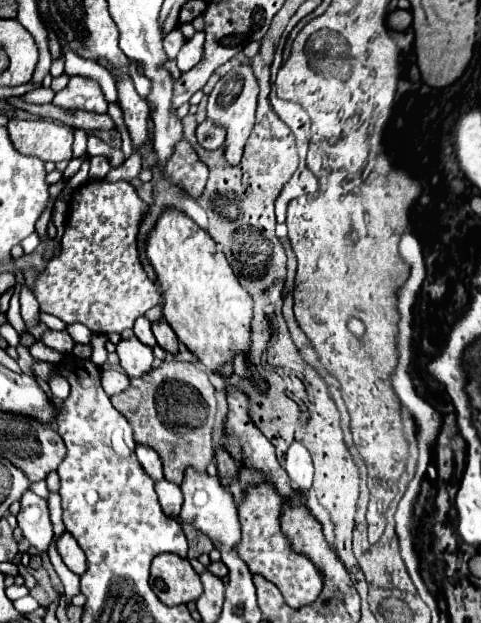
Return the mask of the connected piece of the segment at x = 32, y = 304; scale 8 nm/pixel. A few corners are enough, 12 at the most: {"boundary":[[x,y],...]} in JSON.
{"boundary":[[22,272],[16,280],[22,284],[20,312],[28,328],[40,324],[38,300],[24,284]]}

